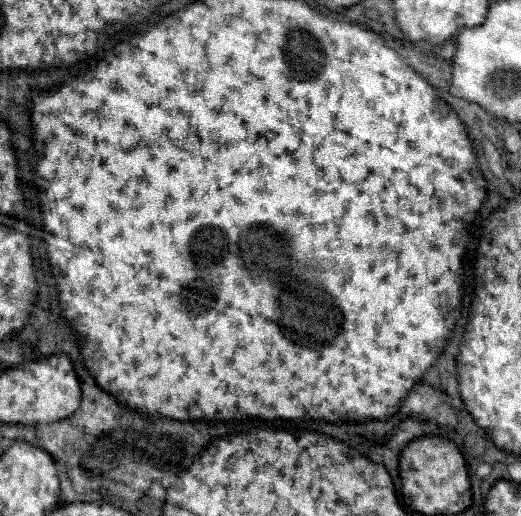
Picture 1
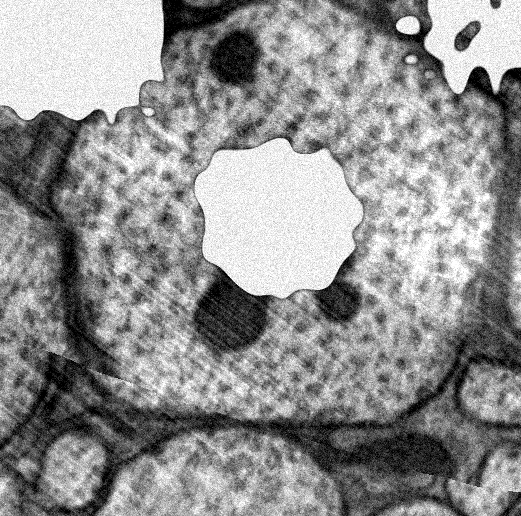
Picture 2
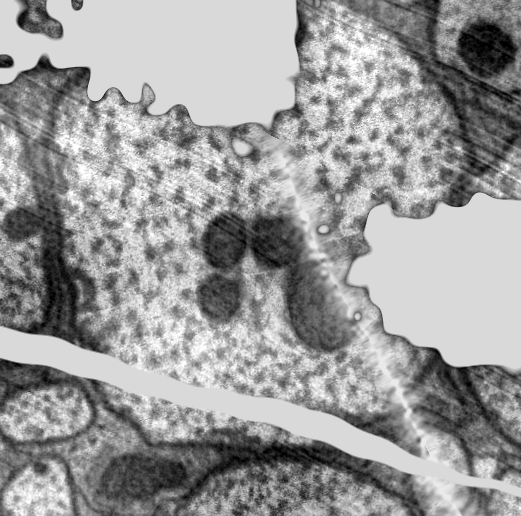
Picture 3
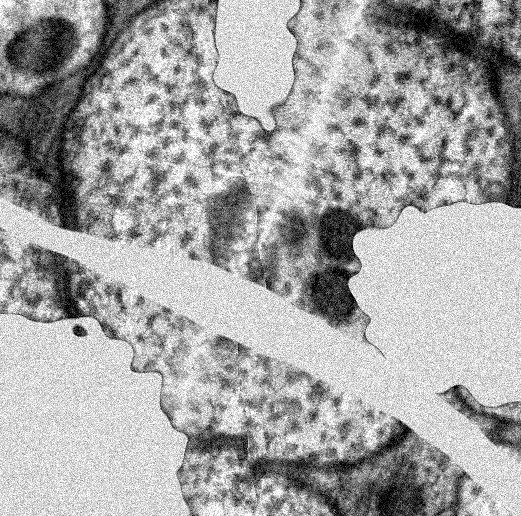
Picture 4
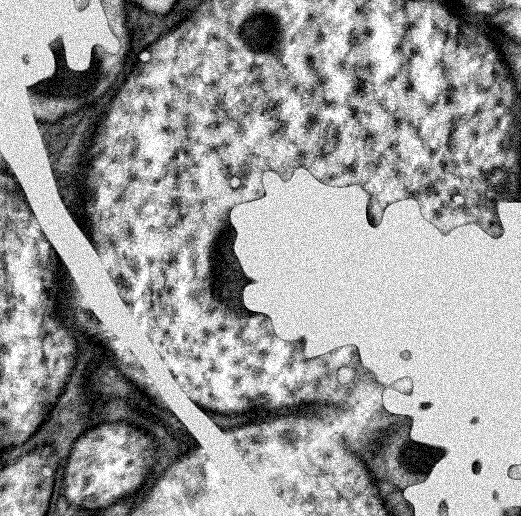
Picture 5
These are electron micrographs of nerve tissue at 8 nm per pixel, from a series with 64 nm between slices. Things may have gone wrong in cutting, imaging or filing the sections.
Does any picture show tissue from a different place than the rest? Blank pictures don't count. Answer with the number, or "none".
none

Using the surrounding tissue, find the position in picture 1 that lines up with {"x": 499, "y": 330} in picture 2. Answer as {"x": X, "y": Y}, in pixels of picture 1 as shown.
{"x": 37, "y": 326}

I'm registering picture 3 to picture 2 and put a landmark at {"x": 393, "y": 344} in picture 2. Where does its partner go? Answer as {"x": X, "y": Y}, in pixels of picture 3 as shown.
{"x": 164, "y": 342}

